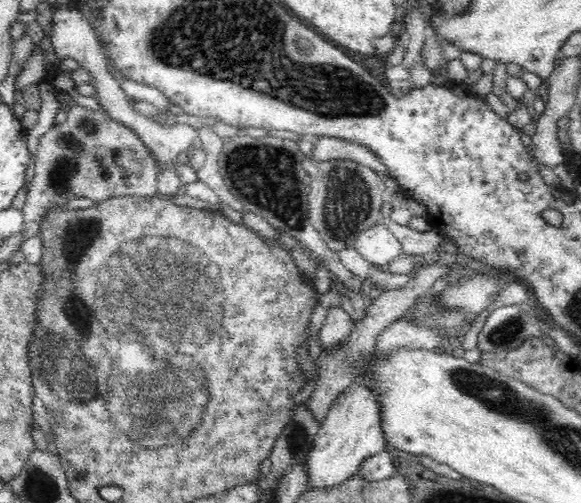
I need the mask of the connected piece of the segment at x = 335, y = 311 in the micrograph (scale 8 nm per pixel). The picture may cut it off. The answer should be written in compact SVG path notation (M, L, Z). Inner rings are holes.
M343 307L328 308L323 325L318 333L321 351L334 351L352 331L354 322Z

